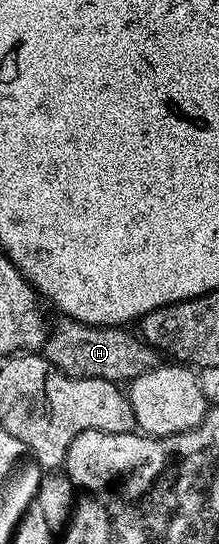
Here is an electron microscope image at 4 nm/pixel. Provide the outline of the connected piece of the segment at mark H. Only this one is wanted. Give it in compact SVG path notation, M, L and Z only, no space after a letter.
M64 317L59 321L48 332L43 355L51 365L70 377L101 378L119 385L147 373L158 362L158 350L126 328L85 326L80 321Z

